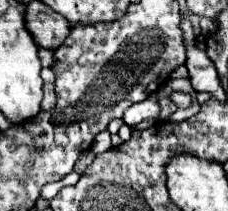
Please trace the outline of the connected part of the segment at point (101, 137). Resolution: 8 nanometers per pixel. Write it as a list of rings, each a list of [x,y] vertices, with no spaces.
[[[105,131],[105,133],[100,132],[97,134],[95,141],[93,141],[93,145],[91,145],[91,151],[93,151],[93,155],[101,155],[111,147],[111,135]]]

